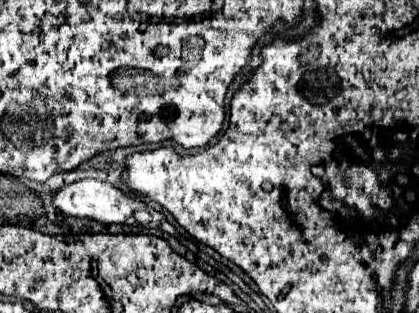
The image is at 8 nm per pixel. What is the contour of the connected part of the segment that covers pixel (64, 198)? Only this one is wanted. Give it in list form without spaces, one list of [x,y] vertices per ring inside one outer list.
[[[79,180],[79,182],[67,184],[53,194],[51,202],[65,216],[89,218],[89,220],[97,220],[101,224],[131,224],[131,226],[135,224],[133,212],[145,208],[145,204],[141,200],[131,198],[131,196],[123,194],[119,188],[105,184],[105,182],[99,182],[99,180]]]

